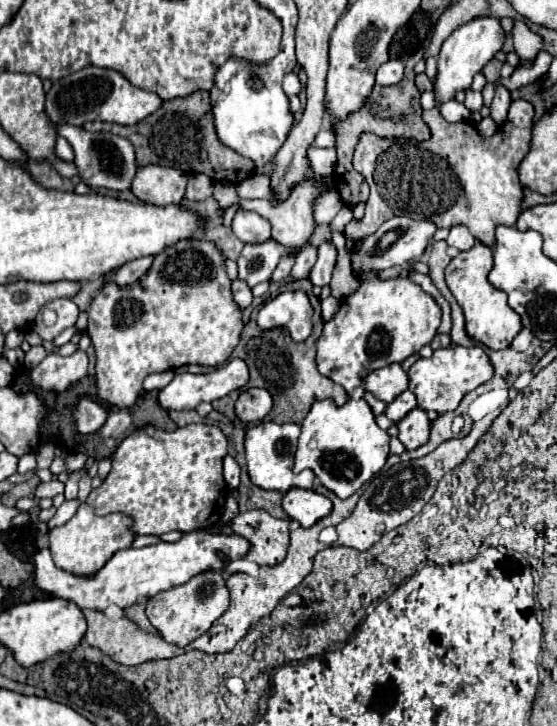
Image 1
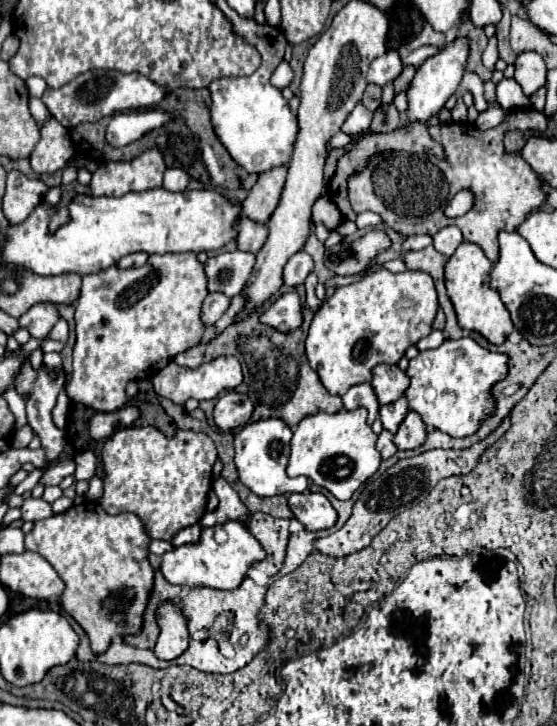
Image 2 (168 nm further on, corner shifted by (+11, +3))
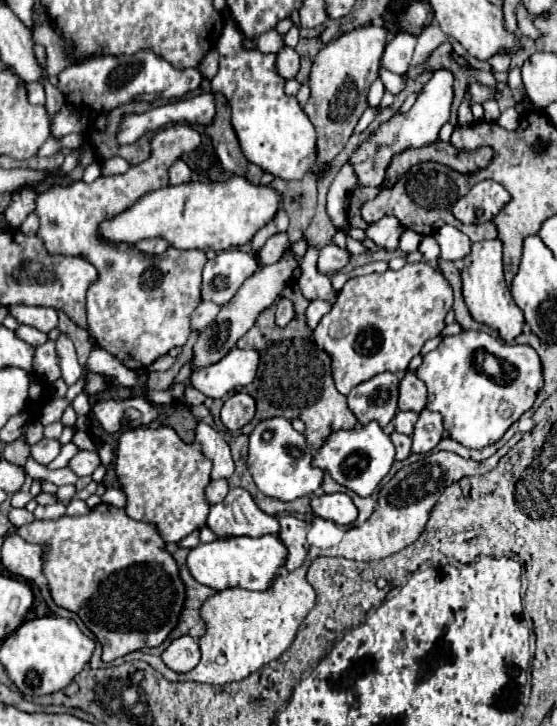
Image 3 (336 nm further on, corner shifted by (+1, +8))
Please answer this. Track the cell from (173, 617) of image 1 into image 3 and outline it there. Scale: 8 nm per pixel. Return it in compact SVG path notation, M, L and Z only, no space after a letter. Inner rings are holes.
M182 636L178 640L174 640L166 652L162 654L164 664L174 670L174 672L190 672L192 668L196 668L196 664L200 662L200 648L198 648L198 640L190 638L190 636Z

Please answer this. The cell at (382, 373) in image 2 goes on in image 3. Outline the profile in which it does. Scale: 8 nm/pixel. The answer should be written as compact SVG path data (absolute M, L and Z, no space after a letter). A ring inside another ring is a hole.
M406 372L400 384L400 400L398 400L400 410L412 410L412 412L422 412L426 408L426 384L418 380L414 372Z

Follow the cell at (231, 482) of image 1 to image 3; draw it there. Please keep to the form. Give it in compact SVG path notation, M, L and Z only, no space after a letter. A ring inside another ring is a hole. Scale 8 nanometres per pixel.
M244 488L228 492L222 504L210 506L208 528L218 536L278 536L280 524L274 516L262 512Z

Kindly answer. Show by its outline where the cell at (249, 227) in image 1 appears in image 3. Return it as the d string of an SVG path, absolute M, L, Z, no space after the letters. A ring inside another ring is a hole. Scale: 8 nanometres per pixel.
M278 234L278 236L272 236L272 238L264 244L262 252L258 252L258 254L262 256L262 262L264 262L264 264L274 264L274 262L278 262L278 260L284 256L284 252L286 252L288 248L290 248L288 236L286 236L286 234Z

